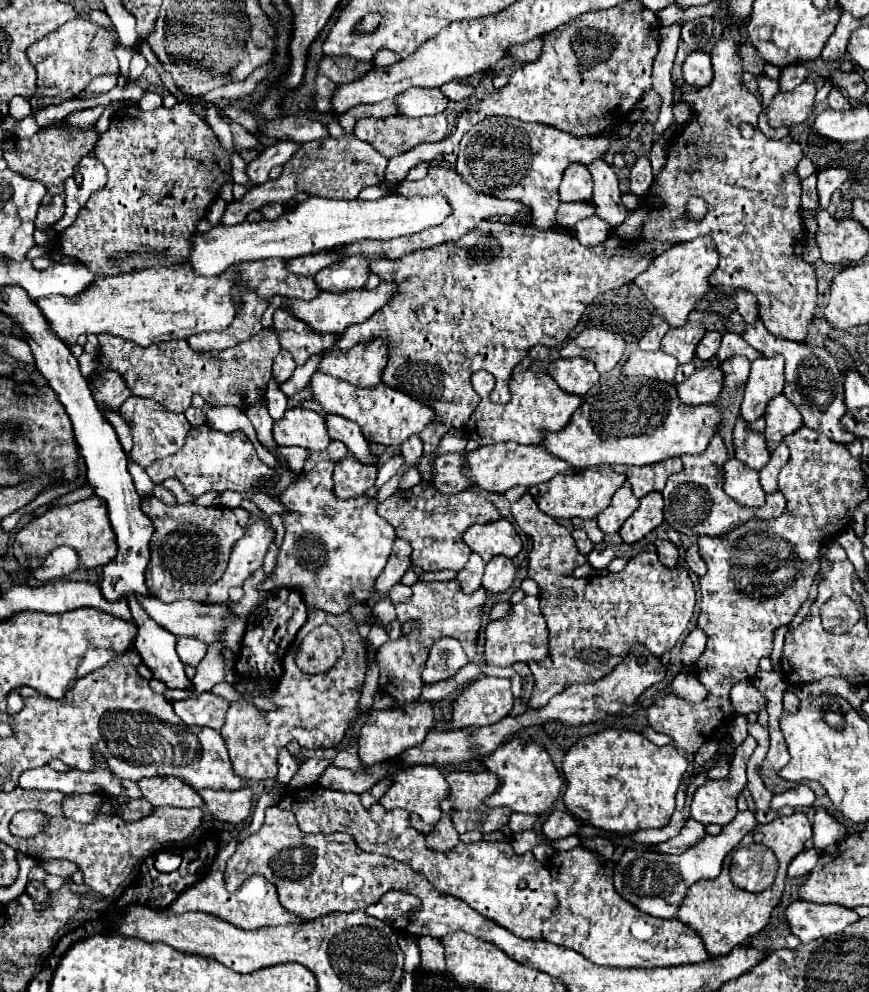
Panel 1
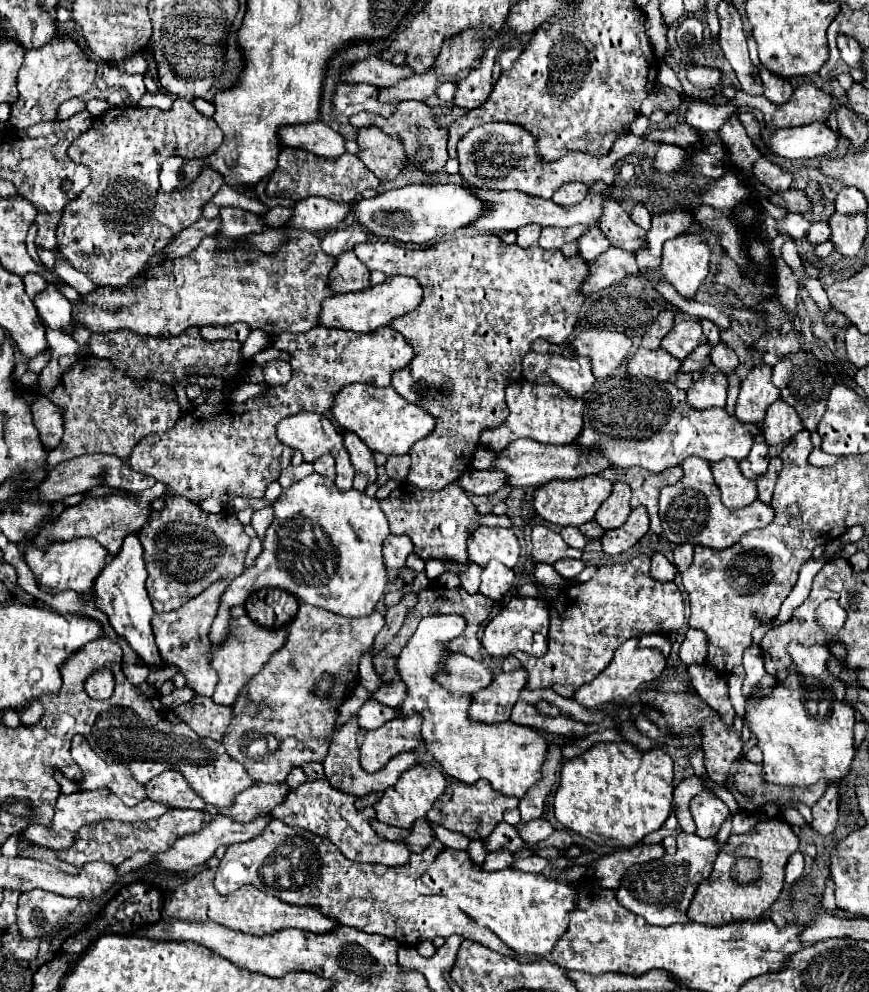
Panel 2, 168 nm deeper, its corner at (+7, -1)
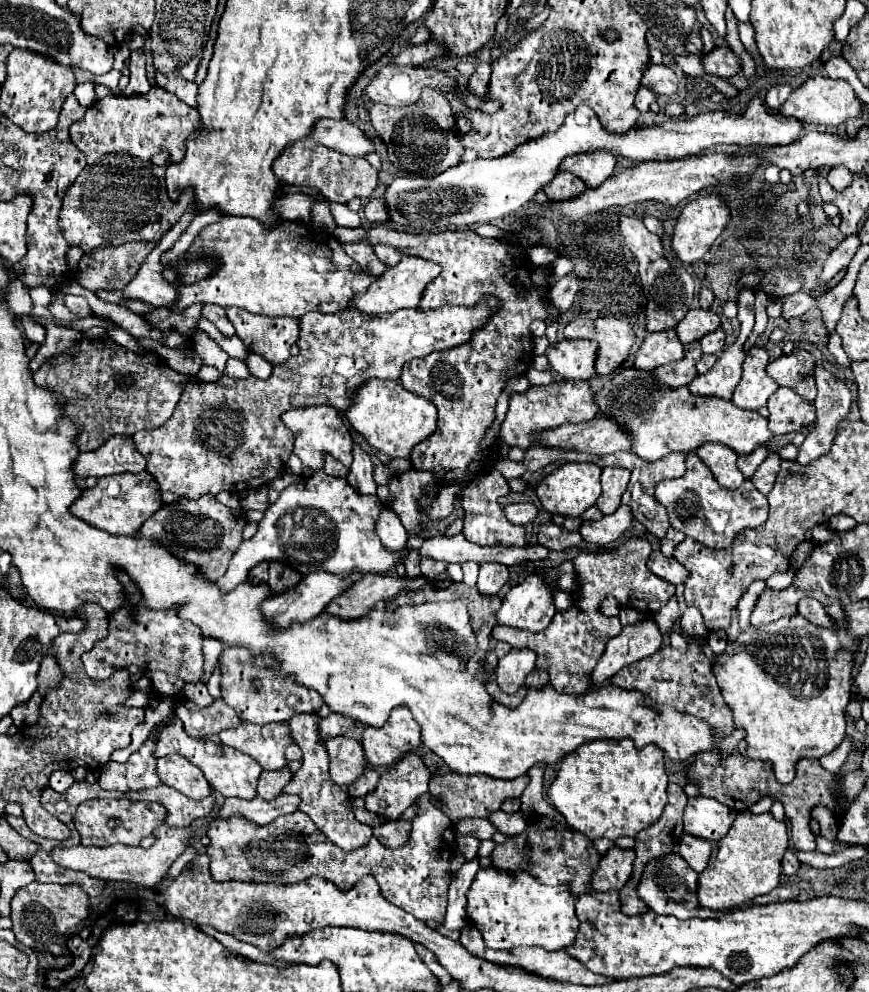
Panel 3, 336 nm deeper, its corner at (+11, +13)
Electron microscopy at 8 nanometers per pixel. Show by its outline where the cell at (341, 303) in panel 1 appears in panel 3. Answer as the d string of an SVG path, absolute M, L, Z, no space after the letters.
M403 257L395 267L387 269L381 277L377 277L375 283L371 283L365 293L355 295L349 307L355 307L357 311L367 315L383 315L383 313L395 313L399 309L413 309L417 307L425 285L433 281L437 275L439 275L437 263L427 259L417 259L417 257Z

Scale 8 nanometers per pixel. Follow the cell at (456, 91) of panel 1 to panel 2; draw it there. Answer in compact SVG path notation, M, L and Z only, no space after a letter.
M505 35L496 39L485 52L481 65L477 69L471 69L471 73L457 83L457 93L455 93L455 99L453 99L453 103L457 107L475 109L475 107L481 107L487 101L489 91L493 89L491 69L493 69L498 50L512 39L512 35Z

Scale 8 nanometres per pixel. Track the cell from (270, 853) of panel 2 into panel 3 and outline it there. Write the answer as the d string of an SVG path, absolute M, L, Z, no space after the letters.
M429 793L419 797L419 811L413 819L411 839L399 849L381 845L371 837L369 845L357 851L343 851L329 841L317 825L301 811L277 817L269 825L257 825L245 817L215 819L207 829L211 839L207 855L211 859L211 875L215 881L261 881L261 883L299 883L319 875L341 891L349 891L365 875L373 875L383 897L393 905L415 915L419 921L445 921L447 889L451 883L449 861L455 853L455 827L445 813L431 805Z

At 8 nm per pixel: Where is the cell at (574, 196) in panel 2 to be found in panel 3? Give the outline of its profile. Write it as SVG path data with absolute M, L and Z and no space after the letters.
M561 171L549 185L545 185L545 195L551 201L563 201L567 197L577 197L579 193L583 193L583 189L587 189L587 185L579 177Z

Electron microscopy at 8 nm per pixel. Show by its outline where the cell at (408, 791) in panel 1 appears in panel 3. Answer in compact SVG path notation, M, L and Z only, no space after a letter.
M409 753L381 775L375 791L365 797L365 807L395 821L409 805L427 793L429 779L431 771L423 759Z

